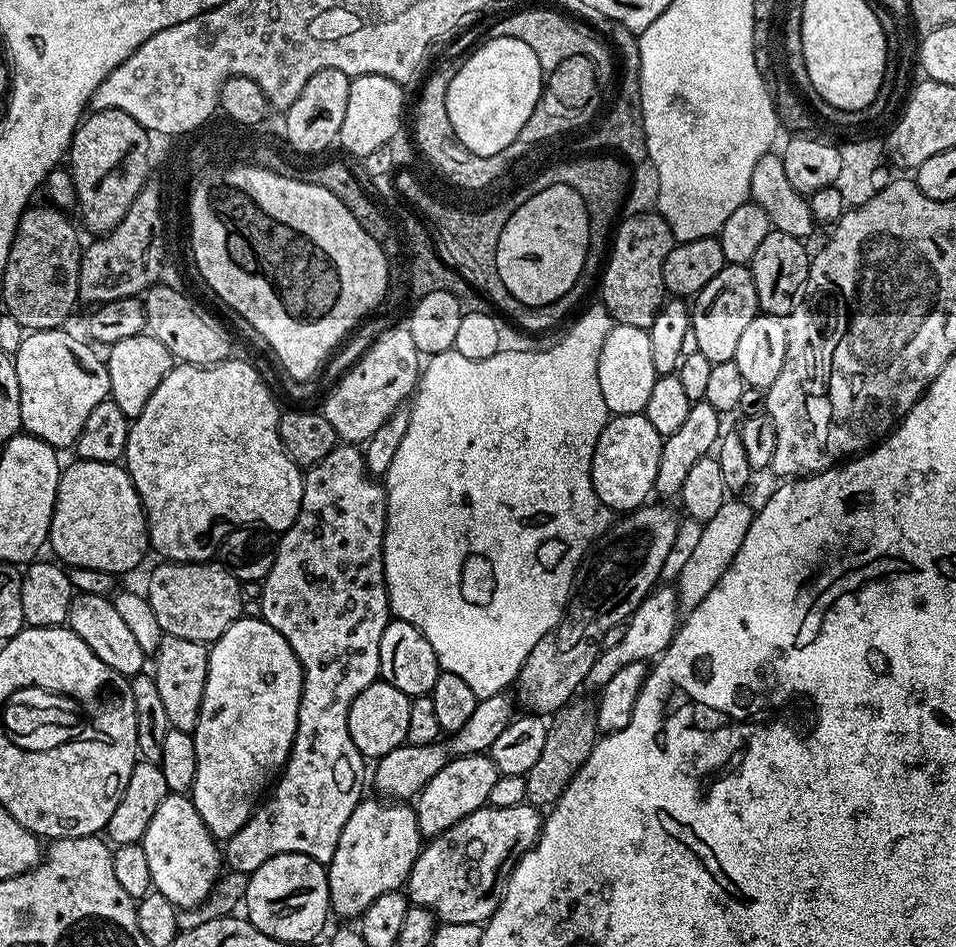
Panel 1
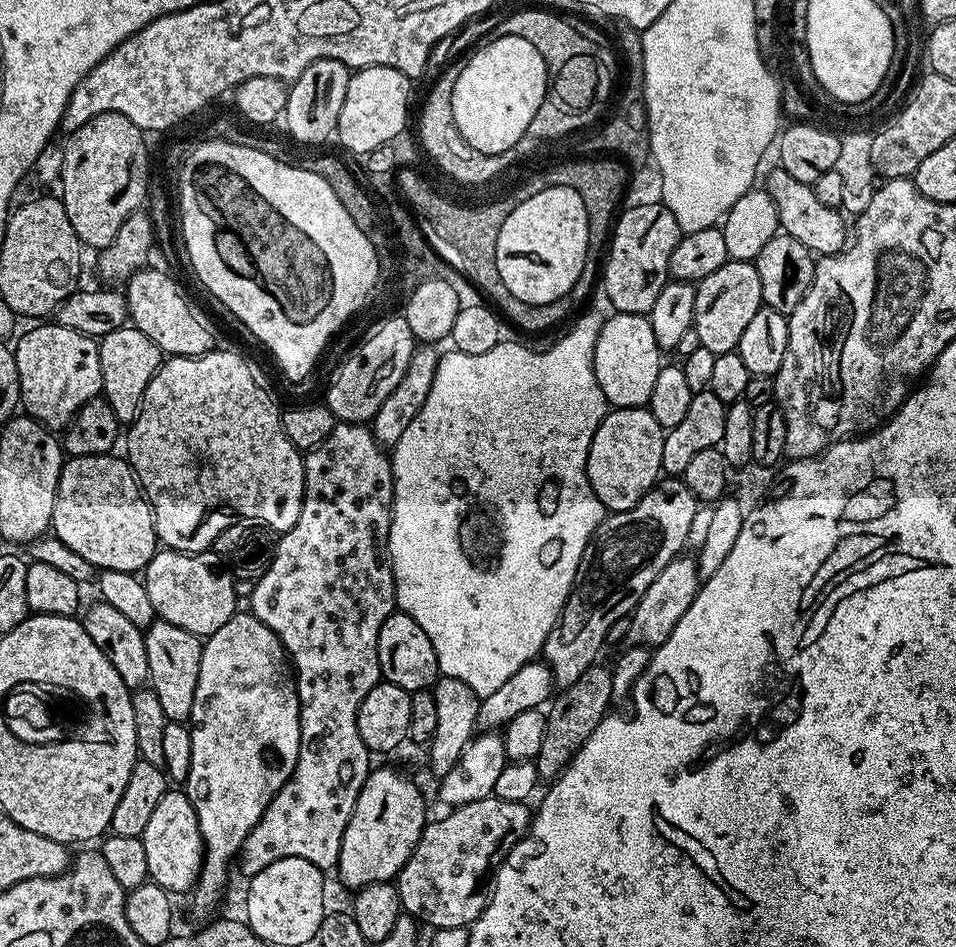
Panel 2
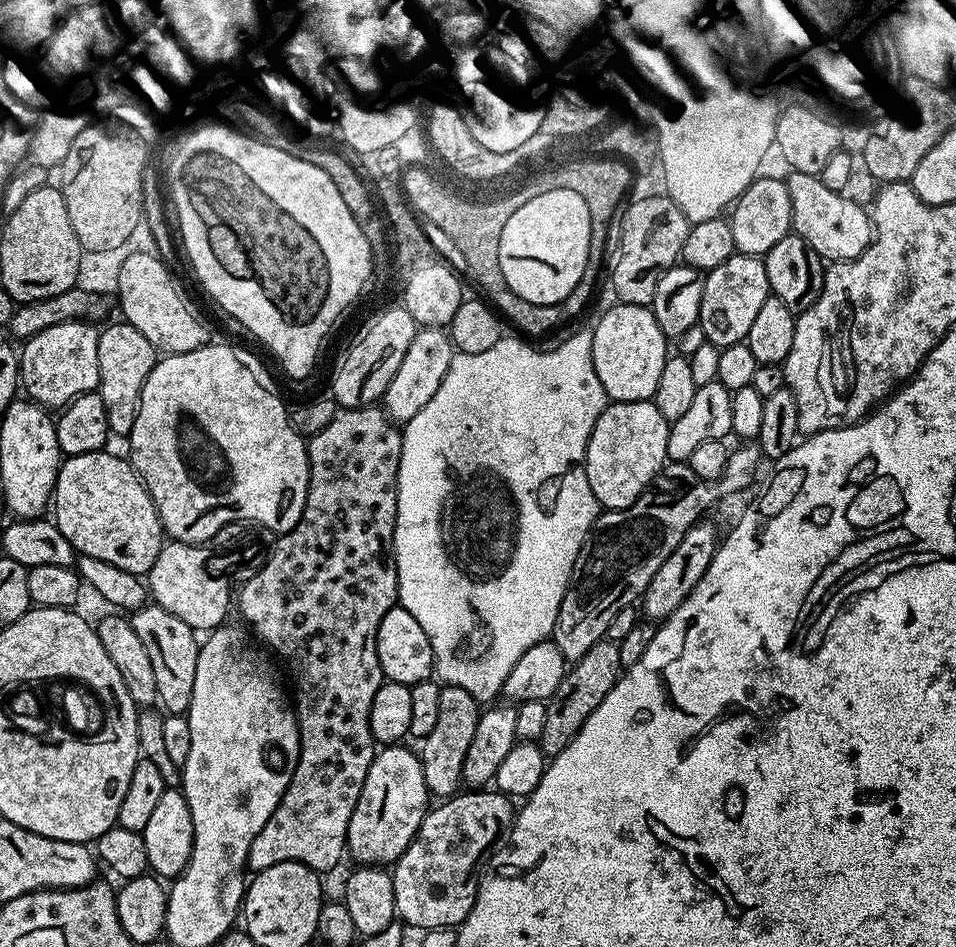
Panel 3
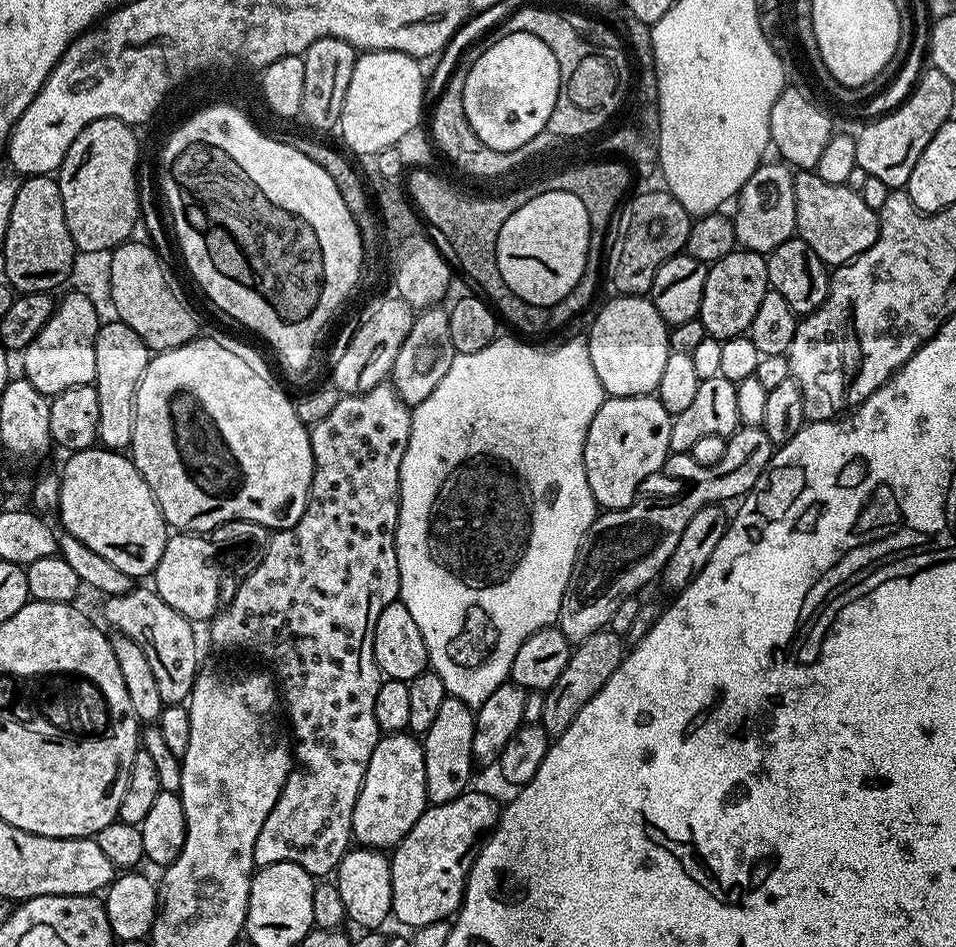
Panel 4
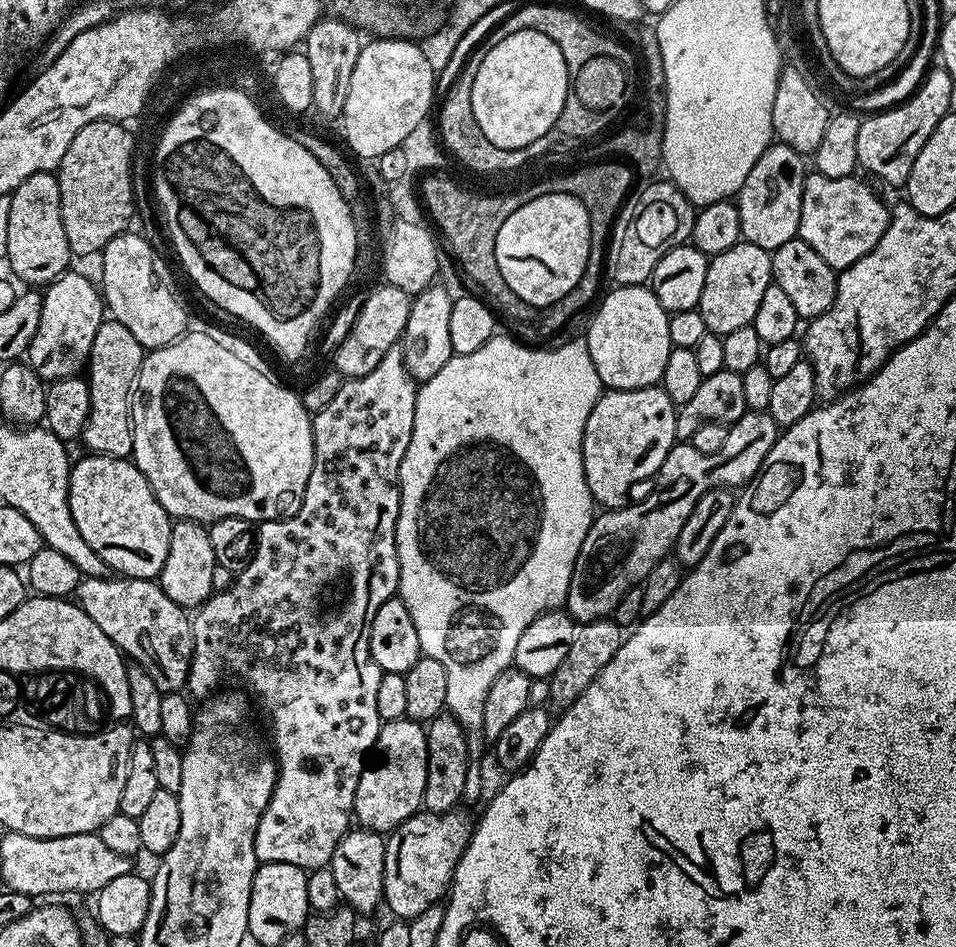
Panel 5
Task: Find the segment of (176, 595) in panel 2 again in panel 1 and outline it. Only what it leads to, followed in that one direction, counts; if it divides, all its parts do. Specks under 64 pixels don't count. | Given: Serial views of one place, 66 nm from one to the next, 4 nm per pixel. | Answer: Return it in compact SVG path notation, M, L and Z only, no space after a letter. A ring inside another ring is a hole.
M160 562L148 576L146 595L150 610L154 610L154 618L158 618L161 633L211 645L245 611L240 588L242 589L241 581L220 562Z

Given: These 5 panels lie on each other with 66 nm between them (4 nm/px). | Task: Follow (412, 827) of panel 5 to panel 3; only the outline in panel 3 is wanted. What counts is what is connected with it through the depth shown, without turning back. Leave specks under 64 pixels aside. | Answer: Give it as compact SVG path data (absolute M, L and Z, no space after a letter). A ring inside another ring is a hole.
M461 790L456 795L449 796L437 804L440 804L437 808L435 805L431 810L425 812L424 820L420 823L420 829L416 831L416 836L391 869L396 914L409 929L411 929L410 927L420 928L419 930L455 929L464 921L476 901L476 885L478 883L476 863L479 862L480 855L503 832L505 835L511 829L514 819L513 801L503 792L495 790Z

